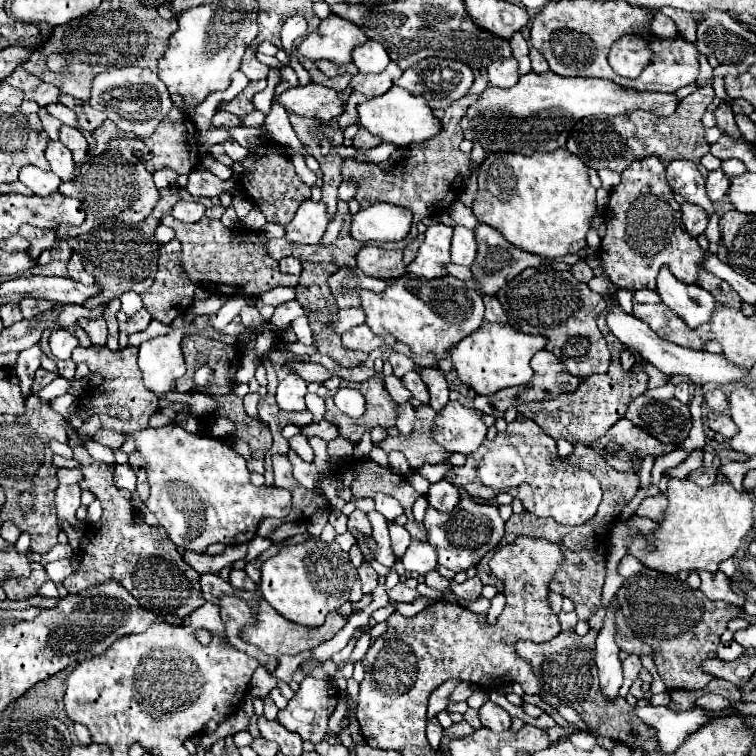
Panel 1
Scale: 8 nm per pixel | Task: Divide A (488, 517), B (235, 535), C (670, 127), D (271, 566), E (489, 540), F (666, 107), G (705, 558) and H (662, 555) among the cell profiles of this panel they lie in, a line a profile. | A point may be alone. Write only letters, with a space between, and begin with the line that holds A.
A E
B
C
D
F
G H

